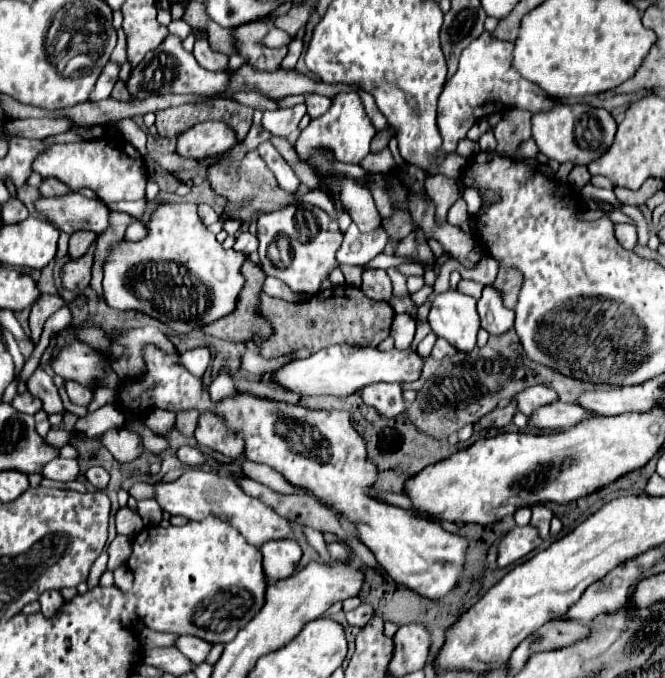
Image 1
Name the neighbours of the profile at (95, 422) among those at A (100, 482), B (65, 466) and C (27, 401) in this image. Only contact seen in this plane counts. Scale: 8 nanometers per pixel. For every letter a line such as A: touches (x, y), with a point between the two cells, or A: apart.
A: apart
B: apart
C: apart

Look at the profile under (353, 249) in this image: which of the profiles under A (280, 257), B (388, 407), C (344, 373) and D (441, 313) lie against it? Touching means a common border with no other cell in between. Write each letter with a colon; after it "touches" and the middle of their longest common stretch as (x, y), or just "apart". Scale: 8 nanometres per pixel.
A: touches (338, 249)
B: apart
C: apart
D: apart

